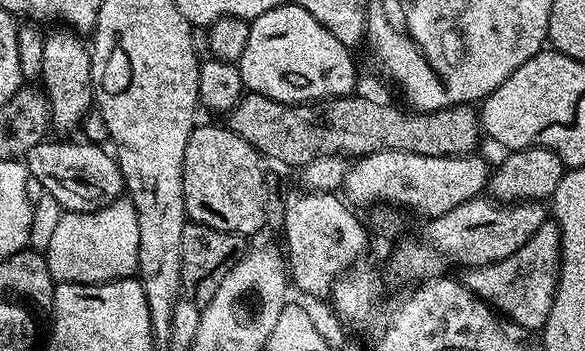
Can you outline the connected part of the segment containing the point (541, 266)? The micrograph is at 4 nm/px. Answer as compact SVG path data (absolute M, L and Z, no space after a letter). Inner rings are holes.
M546 221L518 253L510 253L502 261L467 272L466 286L495 309L503 318L517 323L529 333L539 332L550 317L556 296L556 280L560 278L560 229L555 222Z

